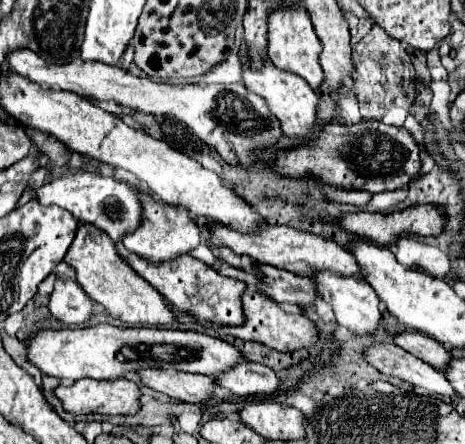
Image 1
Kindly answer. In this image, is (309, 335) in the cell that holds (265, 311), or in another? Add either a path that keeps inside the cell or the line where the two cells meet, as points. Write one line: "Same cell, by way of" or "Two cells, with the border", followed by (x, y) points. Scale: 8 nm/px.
Same cell, by way of (287, 323)

